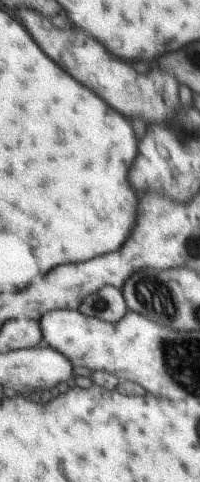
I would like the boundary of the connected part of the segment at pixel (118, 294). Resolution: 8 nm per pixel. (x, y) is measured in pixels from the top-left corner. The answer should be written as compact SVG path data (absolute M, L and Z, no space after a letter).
M106 287L101 291L103 293L97 292L89 296L79 310L85 315L101 318L103 321L113 323L121 321L129 311L122 290Z

